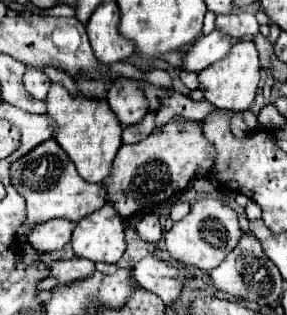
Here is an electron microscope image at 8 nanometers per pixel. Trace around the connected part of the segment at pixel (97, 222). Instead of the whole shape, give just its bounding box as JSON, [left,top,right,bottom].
[71,205,125,263]

